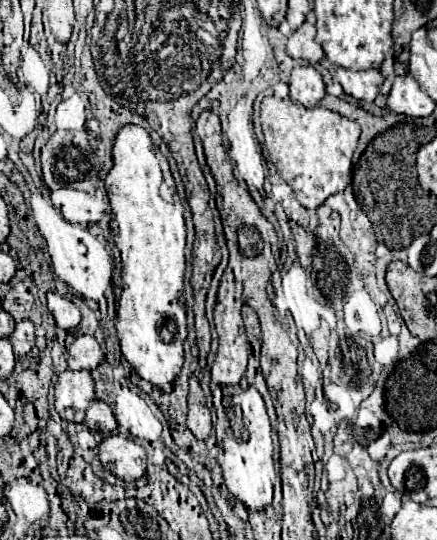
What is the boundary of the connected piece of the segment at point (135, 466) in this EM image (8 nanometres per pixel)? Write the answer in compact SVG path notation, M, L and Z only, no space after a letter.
M106 437L98 455L102 467L122 481L138 481L146 473L146 449L128 437Z

